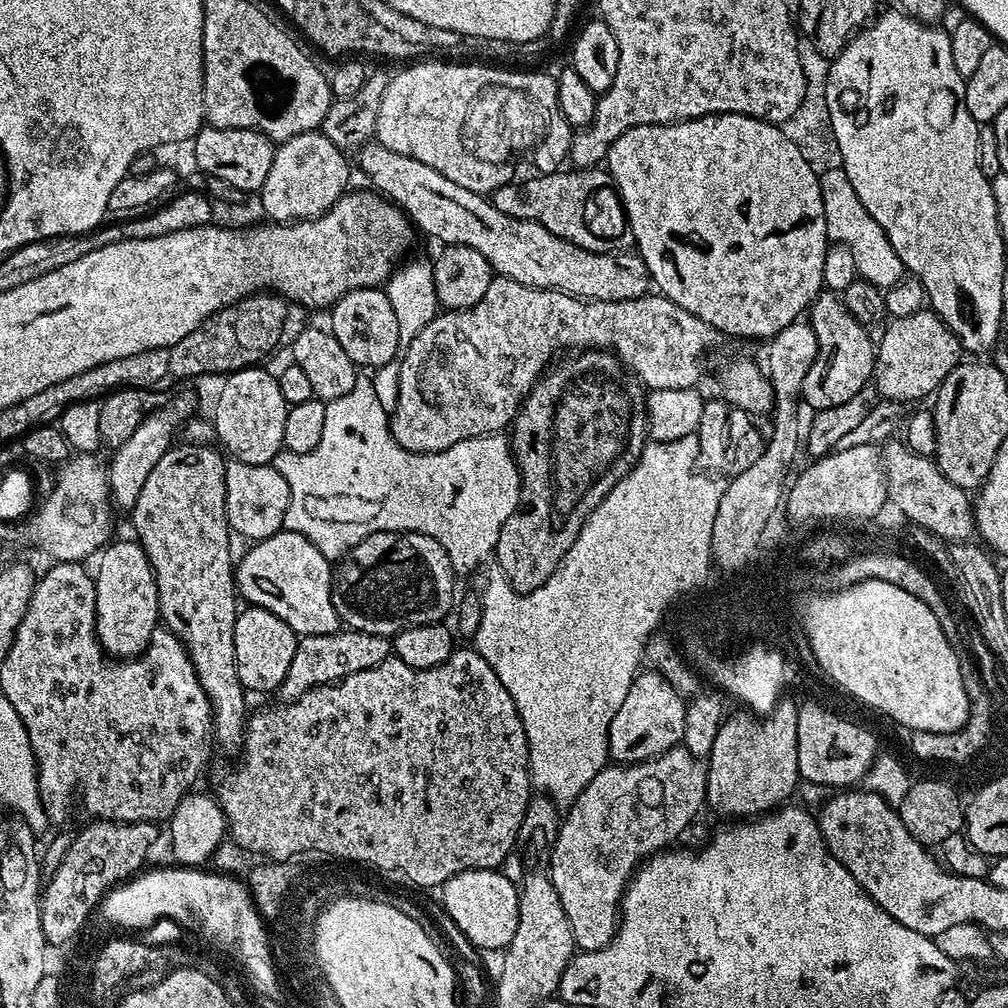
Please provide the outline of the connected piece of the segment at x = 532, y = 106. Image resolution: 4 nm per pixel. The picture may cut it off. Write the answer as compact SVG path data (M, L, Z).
M416 62L411 66L404 66L397 76L393 75L389 79L386 86L386 94L382 94L382 102L378 106L378 122L376 123L376 135L374 137L375 143L386 146L386 150L394 150L394 154L406 154L406 158L418 158L418 162L426 162L426 166L430 166L433 170L438 170L438 174L446 174L446 178L450 178L450 182L458 182L458 186L466 186L466 190L474 190L481 194L491 194L497 192L503 184L513 183L514 177L512 176L516 172L516 164L533 164L536 167L537 173L543 174L545 172L554 172L561 167L560 163L565 163L568 160L568 151L572 145L572 137L574 135L574 129L572 125L566 122L566 118L562 114L562 110L558 106L558 86L556 85L556 76L550 74L547 76L544 72L511 72L508 68L496 68L500 66L493 66L488 62L468 62L472 64L422 64L424 62Z

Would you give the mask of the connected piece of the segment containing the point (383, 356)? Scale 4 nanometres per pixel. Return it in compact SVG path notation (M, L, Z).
M383 287L350 290L332 305L330 315L332 336L338 338L342 350L346 350L346 354L350 354L352 361L361 369L375 370L397 359L402 348L398 338L398 318L394 318L390 298Z

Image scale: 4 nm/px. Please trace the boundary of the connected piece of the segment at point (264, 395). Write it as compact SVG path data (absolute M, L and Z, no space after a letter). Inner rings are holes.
M255 366L238 369L224 381L216 396L216 413L210 416L219 447L238 462L271 465L284 446L282 429L286 427L290 407L282 396L277 377L264 366Z

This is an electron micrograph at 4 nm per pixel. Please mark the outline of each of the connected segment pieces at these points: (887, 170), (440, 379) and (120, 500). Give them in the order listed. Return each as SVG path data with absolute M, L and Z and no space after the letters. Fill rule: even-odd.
M899 10L887 11L884 13L881 11L871 26L861 28L828 66L825 98L834 148L840 151L838 164L844 169L850 180L850 186L861 200L862 206L885 232L886 238L889 239L890 245L893 246L895 254L898 254L905 269L920 281L931 311L935 312L937 318L960 339L961 349L965 353L987 352L988 354L997 347L996 339L1000 336L1000 319L1006 316L1006 310L1002 306L1002 282L1006 278L1006 272L1004 272L1006 235L999 226L991 179L986 174L982 174L982 166L978 166L978 134L981 125L977 124L974 118L970 118L970 110L966 110L966 90L964 89L966 77L958 74L958 69L954 67L949 33L945 29L943 32L940 26L923 24L922 21Z
M496 276L490 282L490 290L486 290L486 294L482 294L482 302L478 302L473 308L464 308L460 312L441 311L406 345L406 351L403 353L403 356L405 355L404 360L402 356L399 361L398 402L395 410L390 413L392 436L398 442L398 446L402 446L411 452L441 452L463 440L503 433L515 420L520 405L524 403L532 387L544 375L549 365L561 355L559 352L563 348L572 348L568 350L607 350L615 354L620 359L620 363L648 390L653 388L658 390L696 388L699 385L700 371L704 368L704 355L707 354L708 347L716 339L718 339L718 333L715 328L711 328L709 324L702 322L702 318L694 318L694 314L682 310L682 306L670 302L665 296L659 294L649 294L629 300L619 300L618 302L585 300L578 296L572 296L569 292L559 292L556 288L531 288L530 286L522 286L522 282L514 282L505 276Z
M180 392L173 400L168 400L157 412L149 411L128 442L123 442L111 453L112 461L107 461L110 499L117 509L130 510L142 494L142 485L154 466L173 447L172 435L179 433L188 420L197 415L196 400L188 392Z

